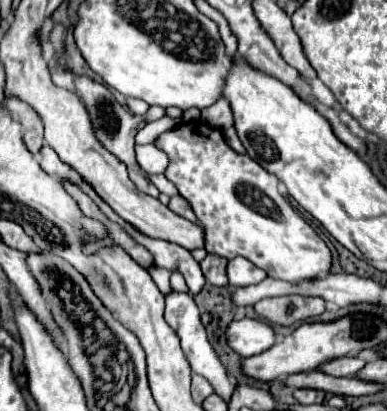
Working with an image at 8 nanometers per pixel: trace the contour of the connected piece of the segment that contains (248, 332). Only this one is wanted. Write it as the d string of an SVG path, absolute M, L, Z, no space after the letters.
M252 318L232 320L226 328L226 342L230 342L230 348L244 358L262 354L274 344L274 338L274 330L268 324Z

